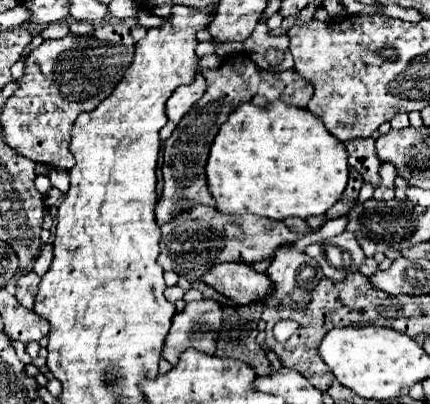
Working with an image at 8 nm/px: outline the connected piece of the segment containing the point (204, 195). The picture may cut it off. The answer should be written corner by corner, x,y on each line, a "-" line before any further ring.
236,55
224,61
218,69
202,71
204,79
208,81
208,89
202,99
190,109
188,115
182,117
176,131
164,141
164,193
156,205
156,221
158,225
168,223
178,215
178,211
190,211
194,205
208,205
214,207
214,199
206,187
206,161
210,153
210,145
216,137
220,125
228,119
232,111
238,109
240,103
254,103
254,105
270,105
276,99
282,99
296,107
306,107
310,97
314,95
312,83
304,81
294,69
284,73
270,73
256,67
256,63
248,55

